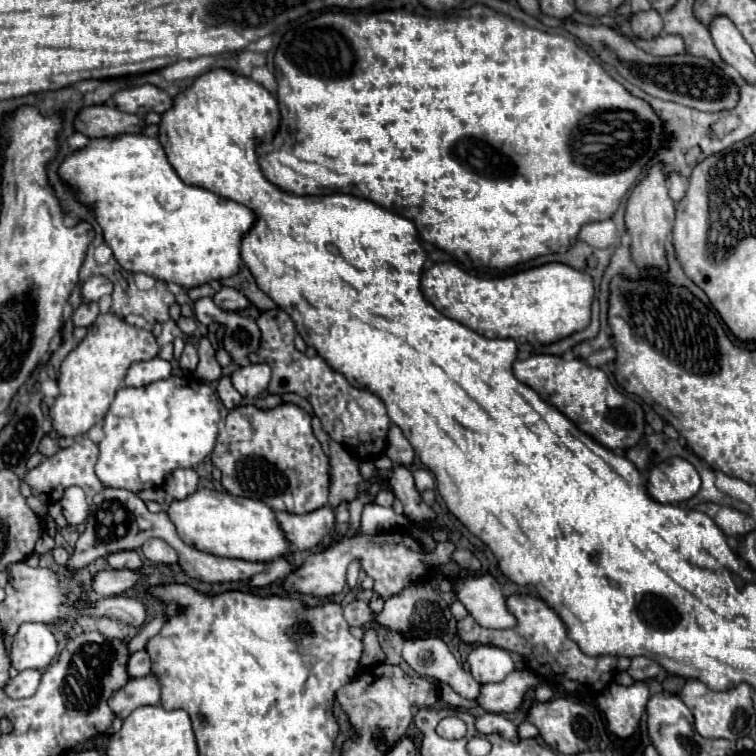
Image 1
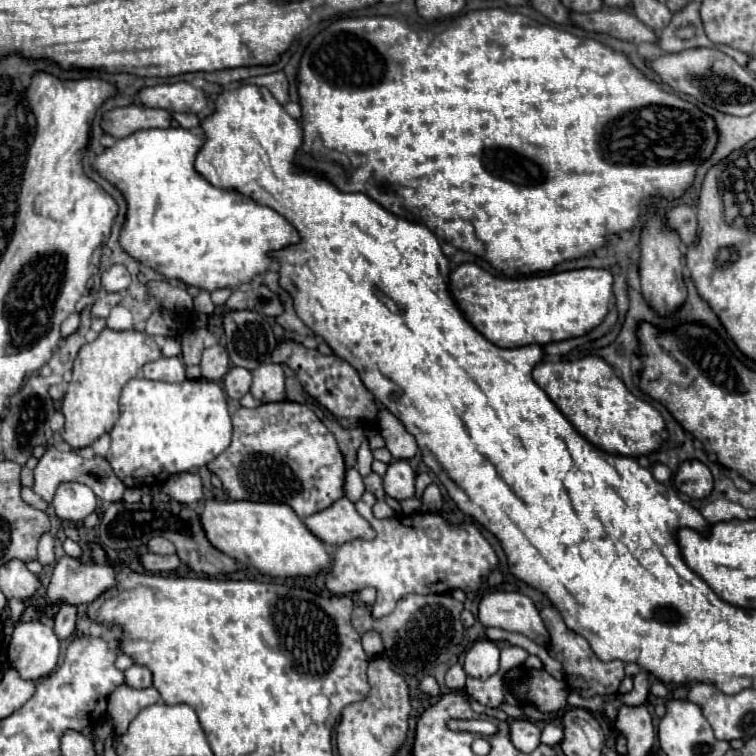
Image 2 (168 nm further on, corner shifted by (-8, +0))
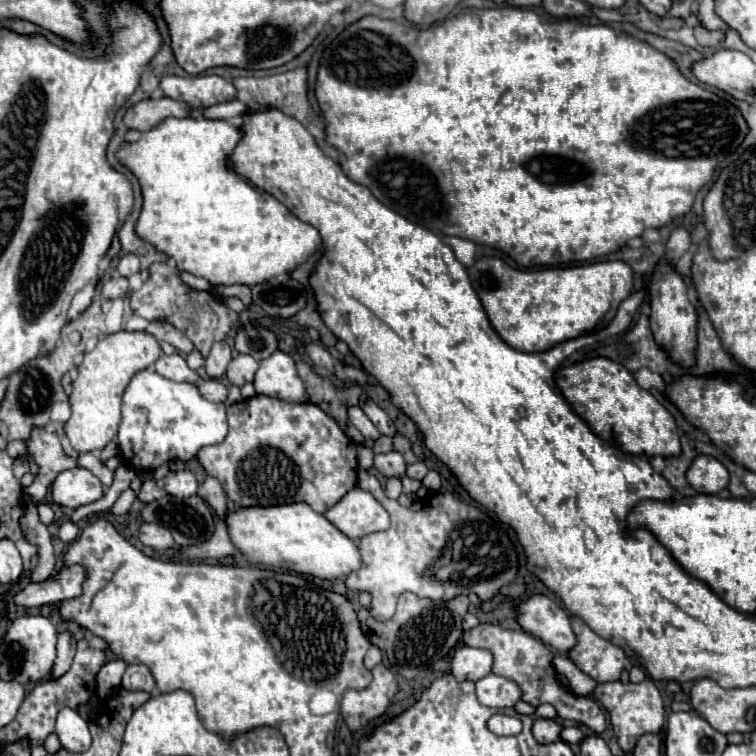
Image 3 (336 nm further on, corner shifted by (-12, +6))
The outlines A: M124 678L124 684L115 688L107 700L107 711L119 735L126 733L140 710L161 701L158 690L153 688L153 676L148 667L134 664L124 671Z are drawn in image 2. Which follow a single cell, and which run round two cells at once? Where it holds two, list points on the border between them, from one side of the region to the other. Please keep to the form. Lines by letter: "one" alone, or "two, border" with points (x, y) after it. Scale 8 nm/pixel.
A: two, border (124, 684), (126, 683), (136, 688), (152, 687)

